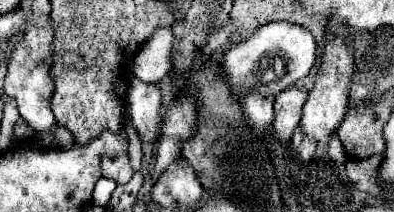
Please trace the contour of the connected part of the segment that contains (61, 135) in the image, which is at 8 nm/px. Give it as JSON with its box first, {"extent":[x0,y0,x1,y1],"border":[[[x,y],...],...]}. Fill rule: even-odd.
{"extent":[54,125,74,149],"border":[[[56,125],[56,129],[54,129],[54,141],[56,141],[58,147],[62,147],[62,149],[74,147],[74,137],[72,137],[72,133],[70,133],[66,127],[62,127],[62,125]]]}

